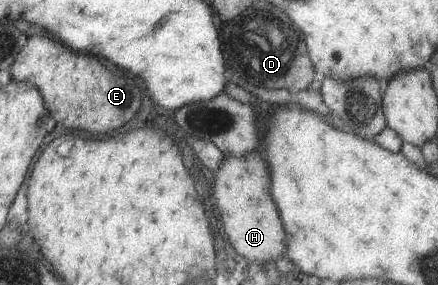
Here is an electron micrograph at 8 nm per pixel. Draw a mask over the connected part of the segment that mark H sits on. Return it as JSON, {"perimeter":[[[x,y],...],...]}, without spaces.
{"perimeter":[[[253,149],[241,157],[223,155],[225,161],[215,171],[215,201],[221,211],[225,235],[233,253],[244,257],[248,269],[255,269],[265,261],[275,261],[285,251],[285,231],[279,219],[277,208],[269,195],[269,169],[265,159]]]}

